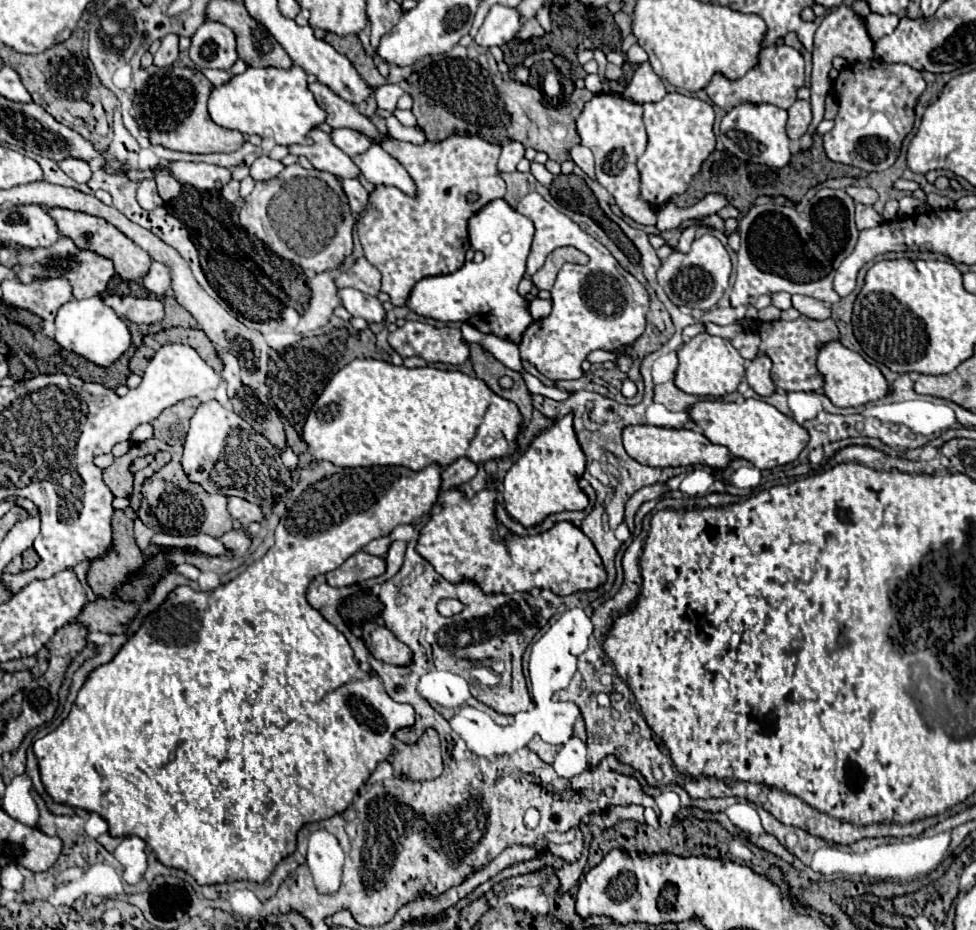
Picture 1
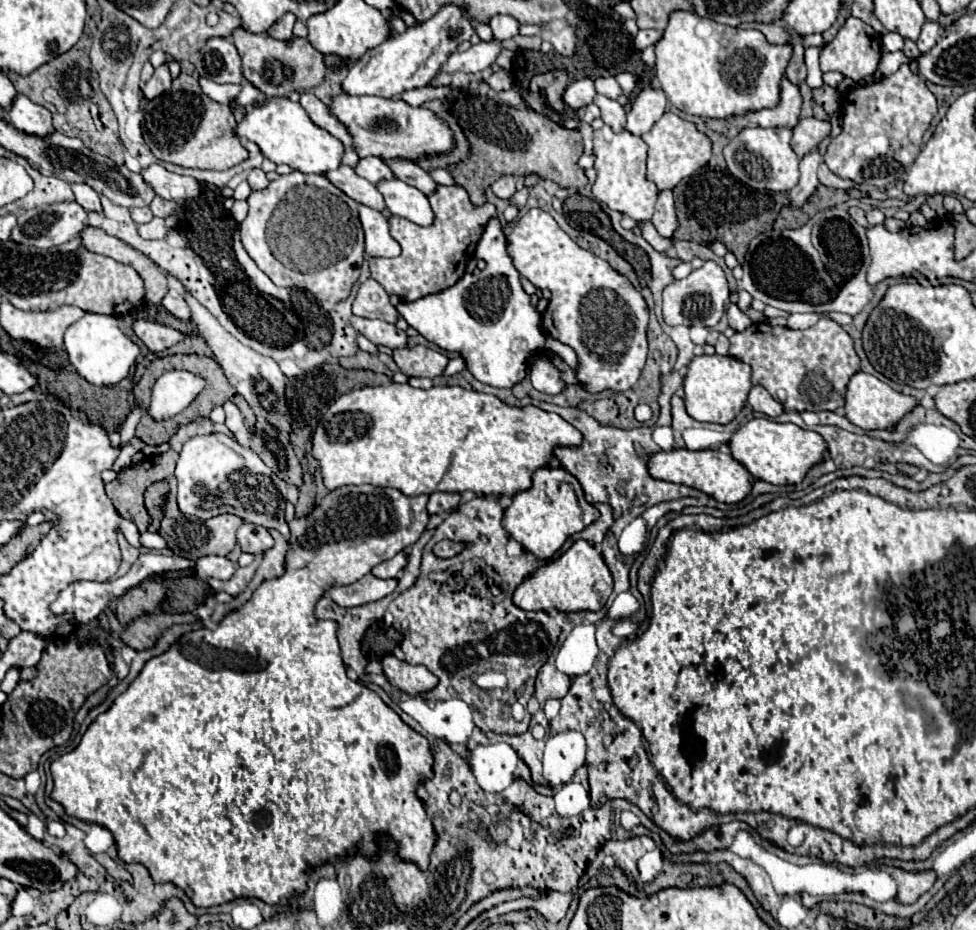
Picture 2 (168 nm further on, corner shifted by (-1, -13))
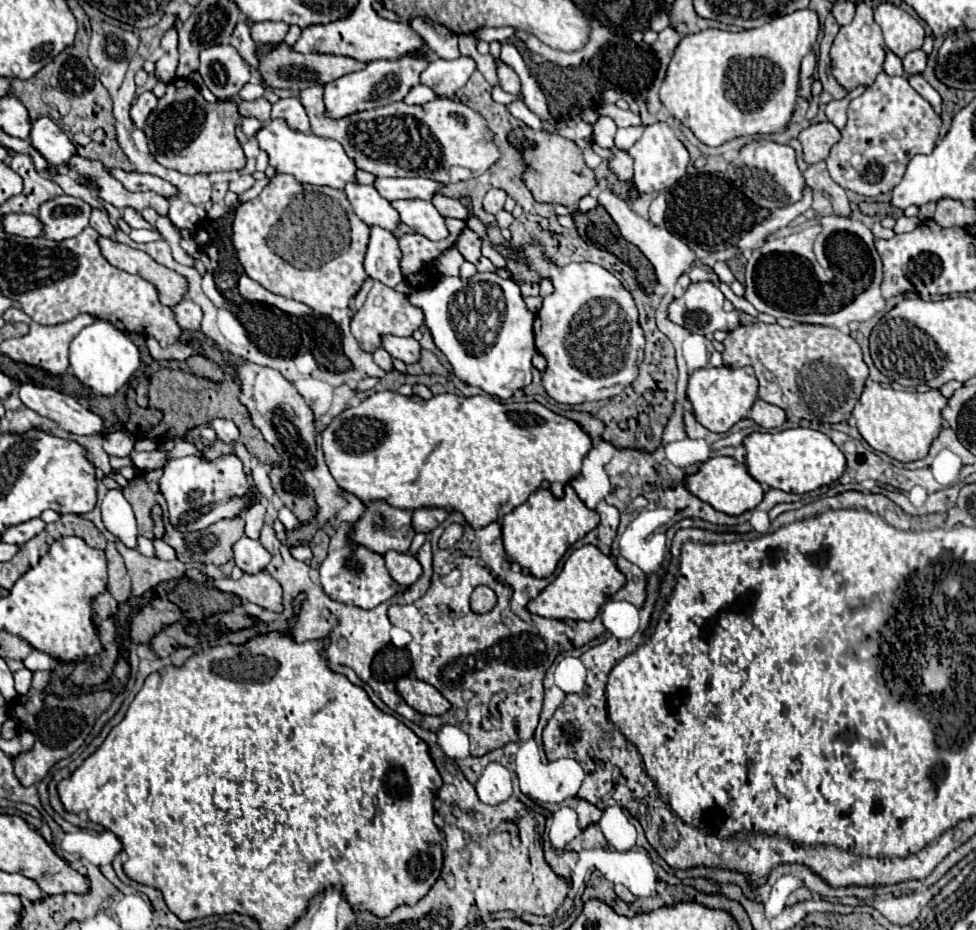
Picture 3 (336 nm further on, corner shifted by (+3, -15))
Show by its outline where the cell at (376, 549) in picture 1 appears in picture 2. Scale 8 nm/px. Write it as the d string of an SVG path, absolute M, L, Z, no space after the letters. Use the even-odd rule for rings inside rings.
M398 553L396 557L392 557L392 559L382 561L380 565L376 565L372 569L372 575L380 577L380 579L396 579L406 565L408 565L408 555L406 553Z

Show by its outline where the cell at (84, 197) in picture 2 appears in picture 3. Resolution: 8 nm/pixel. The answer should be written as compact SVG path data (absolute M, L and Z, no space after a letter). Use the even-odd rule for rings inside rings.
M92 209L90 213L90 225L102 235L102 237L110 237L112 235L112 225L108 221L108 213L104 209Z

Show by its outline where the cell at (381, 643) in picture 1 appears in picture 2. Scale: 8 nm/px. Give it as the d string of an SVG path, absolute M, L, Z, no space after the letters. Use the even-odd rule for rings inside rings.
M386 655L382 659L382 667L388 681L408 695L420 695L438 685L438 677L430 673L426 667L410 665L406 661L396 659L394 655Z

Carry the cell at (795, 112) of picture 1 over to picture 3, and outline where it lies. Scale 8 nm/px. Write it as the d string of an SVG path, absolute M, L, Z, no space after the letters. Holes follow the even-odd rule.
M814 123L800 131L798 141L802 143L804 161L806 163L818 163L824 161L828 151L836 141L840 141L840 131L832 123Z

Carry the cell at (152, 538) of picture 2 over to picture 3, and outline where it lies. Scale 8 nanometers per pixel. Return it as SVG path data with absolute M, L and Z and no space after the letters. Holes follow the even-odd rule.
M154 539L154 549L156 549L156 555L164 561L172 561L176 557L176 551L170 545L166 545L162 539Z

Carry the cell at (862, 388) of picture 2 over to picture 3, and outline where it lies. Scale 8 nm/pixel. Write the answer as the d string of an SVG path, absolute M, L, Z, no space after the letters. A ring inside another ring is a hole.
M868 379L852 417L856 419L856 429L872 449L908 463L922 459L928 453L932 439L940 431L940 411L944 405L946 397L942 397L936 389L928 393L894 391L892 387L882 387L880 383Z

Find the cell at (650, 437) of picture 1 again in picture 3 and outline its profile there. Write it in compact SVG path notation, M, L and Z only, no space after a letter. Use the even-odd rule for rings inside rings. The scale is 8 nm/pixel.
M710 457L694 475L686 475L682 483L692 495L710 503L716 511L722 511L726 515L740 515L748 509L754 509L764 497L764 489L760 487L760 483L752 479L746 471L746 465L736 461L734 457Z

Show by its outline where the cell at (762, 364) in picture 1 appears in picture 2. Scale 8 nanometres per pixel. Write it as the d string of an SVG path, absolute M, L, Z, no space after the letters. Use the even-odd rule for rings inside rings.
M752 387L748 395L748 403L752 405L754 411L764 413L766 417L772 417L772 419L784 413L784 407L764 387Z

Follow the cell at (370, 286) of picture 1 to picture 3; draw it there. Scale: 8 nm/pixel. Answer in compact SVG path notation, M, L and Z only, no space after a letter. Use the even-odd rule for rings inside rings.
M374 281L364 307L354 315L352 319L352 333L356 339L360 339L360 345L366 351L374 351L380 347L380 335L382 333L392 333L392 335L400 335L400 337L410 337L414 329L418 329L422 325L422 311L412 307L408 303L408 297L402 293L396 293L392 287L384 287L380 281Z

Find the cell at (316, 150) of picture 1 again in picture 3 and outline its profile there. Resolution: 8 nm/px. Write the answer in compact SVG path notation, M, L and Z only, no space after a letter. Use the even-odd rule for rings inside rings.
M350 181L346 183L344 191L346 191L350 205L354 207L354 213L366 225L380 225L388 231L394 231L398 227L400 217L396 215L396 209L384 197L380 197L372 185Z

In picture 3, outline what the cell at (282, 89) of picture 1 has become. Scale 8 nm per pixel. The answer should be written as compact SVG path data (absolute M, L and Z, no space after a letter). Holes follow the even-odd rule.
M270 119L268 123L262 125L262 129L256 133L256 141L260 149L264 149L270 157L270 165L278 173L290 173L294 175L300 183L310 183L310 185L328 185L334 189L342 189L344 183L354 181L356 165L352 159L346 155L344 147L338 141L330 139L320 139L312 133L300 133L284 119Z

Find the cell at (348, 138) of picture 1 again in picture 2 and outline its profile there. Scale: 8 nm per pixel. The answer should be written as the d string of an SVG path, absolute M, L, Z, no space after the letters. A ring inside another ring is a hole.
M366 157L366 159L360 159L358 167L354 169L360 177L368 179L372 185L376 185L378 181L382 179L394 179L394 173L392 169L388 169L388 165L384 165L384 161L376 159L376 157Z

